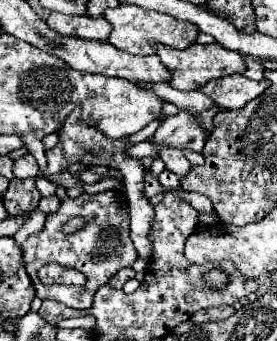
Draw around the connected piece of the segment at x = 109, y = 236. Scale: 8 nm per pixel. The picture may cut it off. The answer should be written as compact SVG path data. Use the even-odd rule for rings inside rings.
M104 191L98 195L78 195L76 199L66 197L60 203L60 209L56 213L50 213L46 217L44 229L36 235L30 235L22 245L22 255L26 263L26 273L32 279L32 285L36 289L36 295L40 299L58 299L68 307L74 309L88 309L92 305L94 293L106 285L120 269L132 267L138 259L138 253L130 239L130 217L126 209L126 199L120 191ZM72 217L84 217L84 227L76 233L64 233L62 227ZM46 263L60 263L66 267L80 269L88 281L84 287L74 285L44 285L38 279L38 269Z

